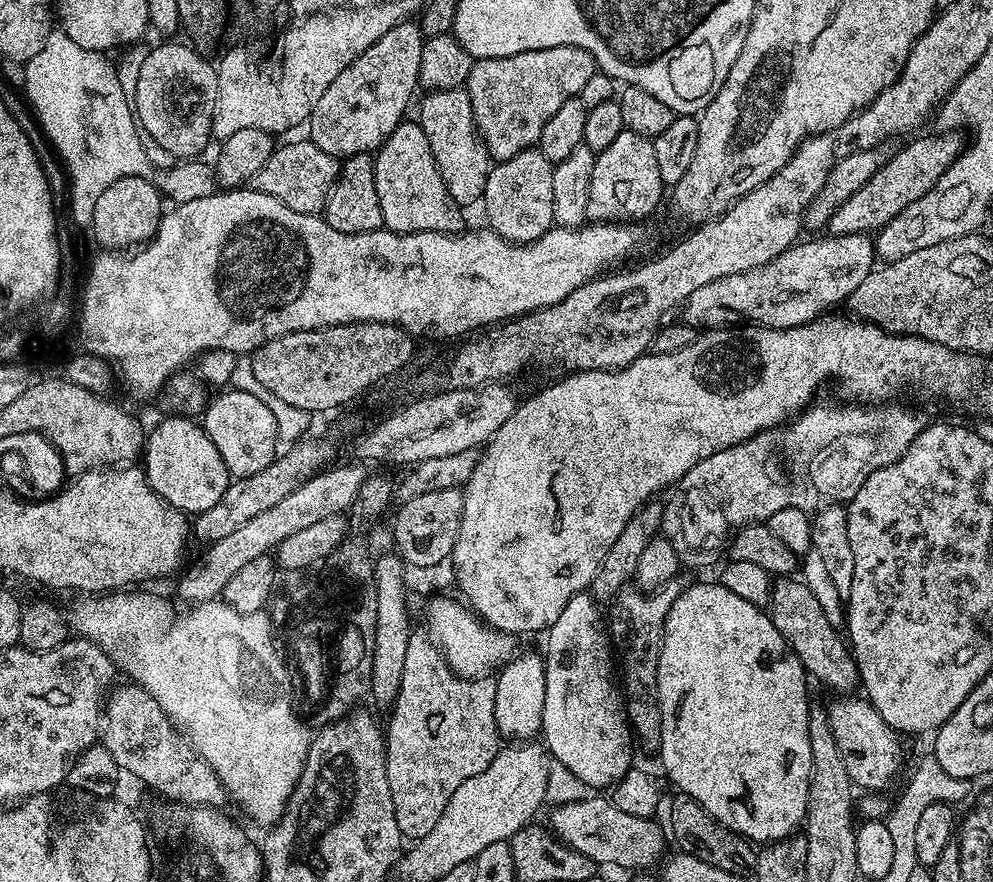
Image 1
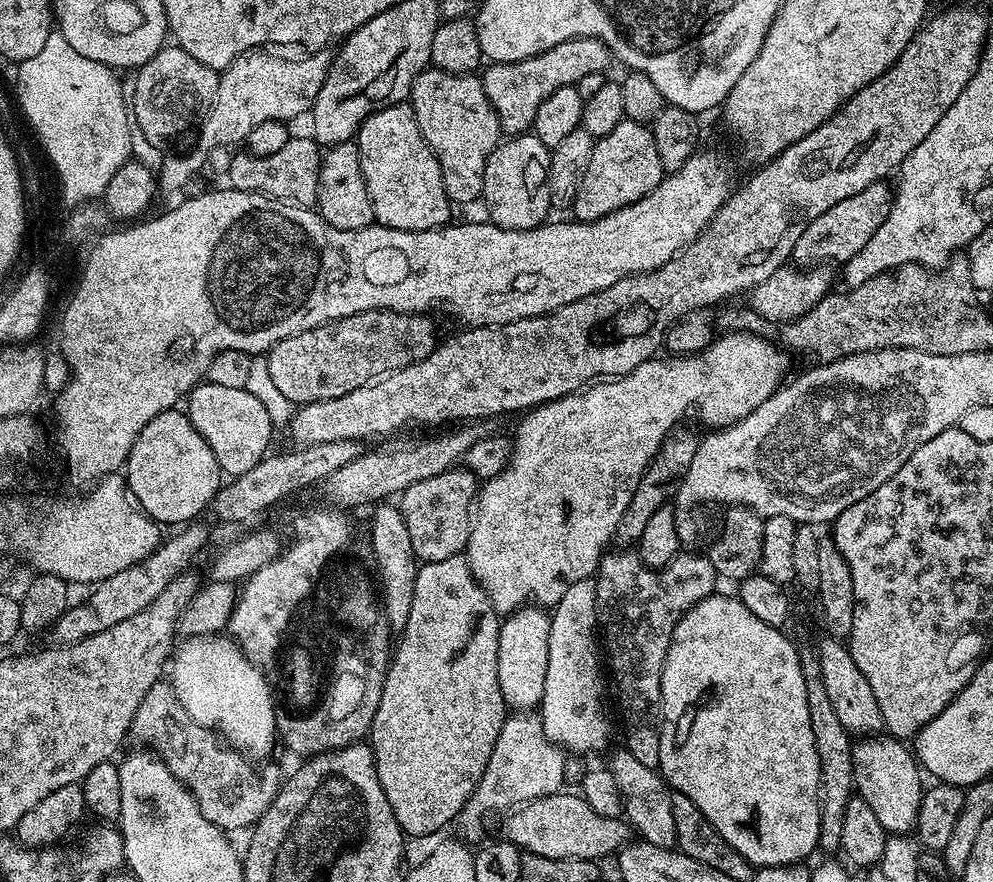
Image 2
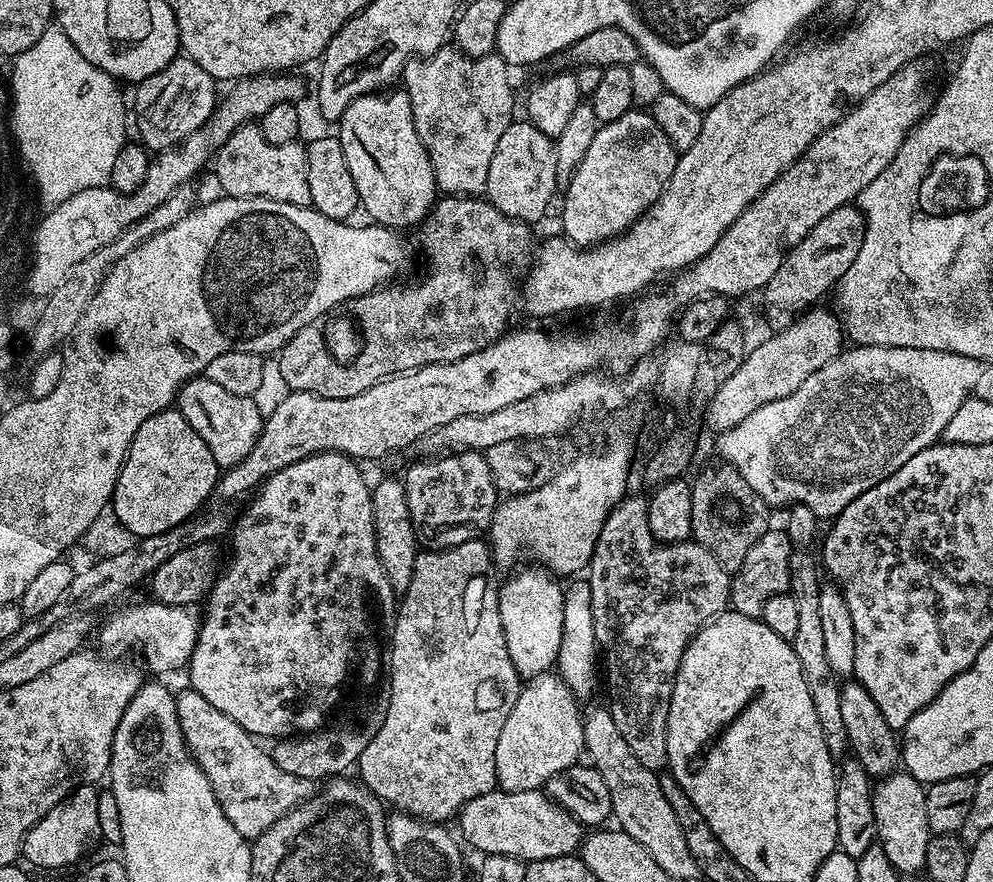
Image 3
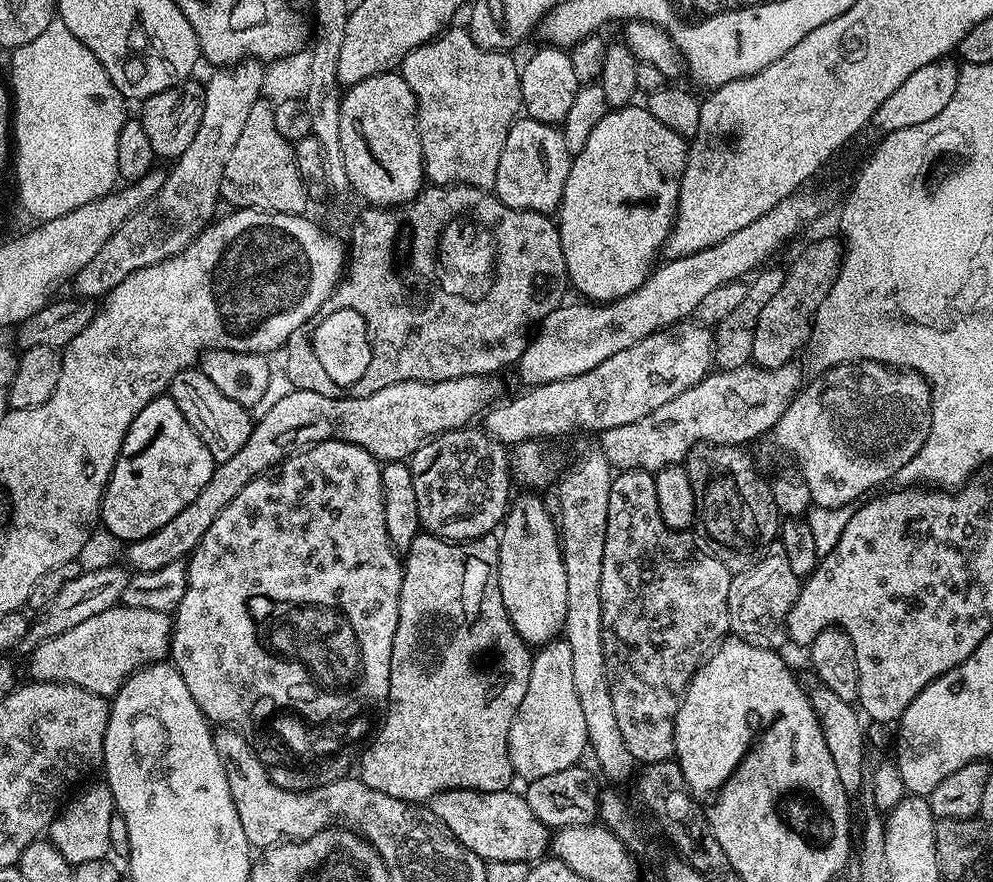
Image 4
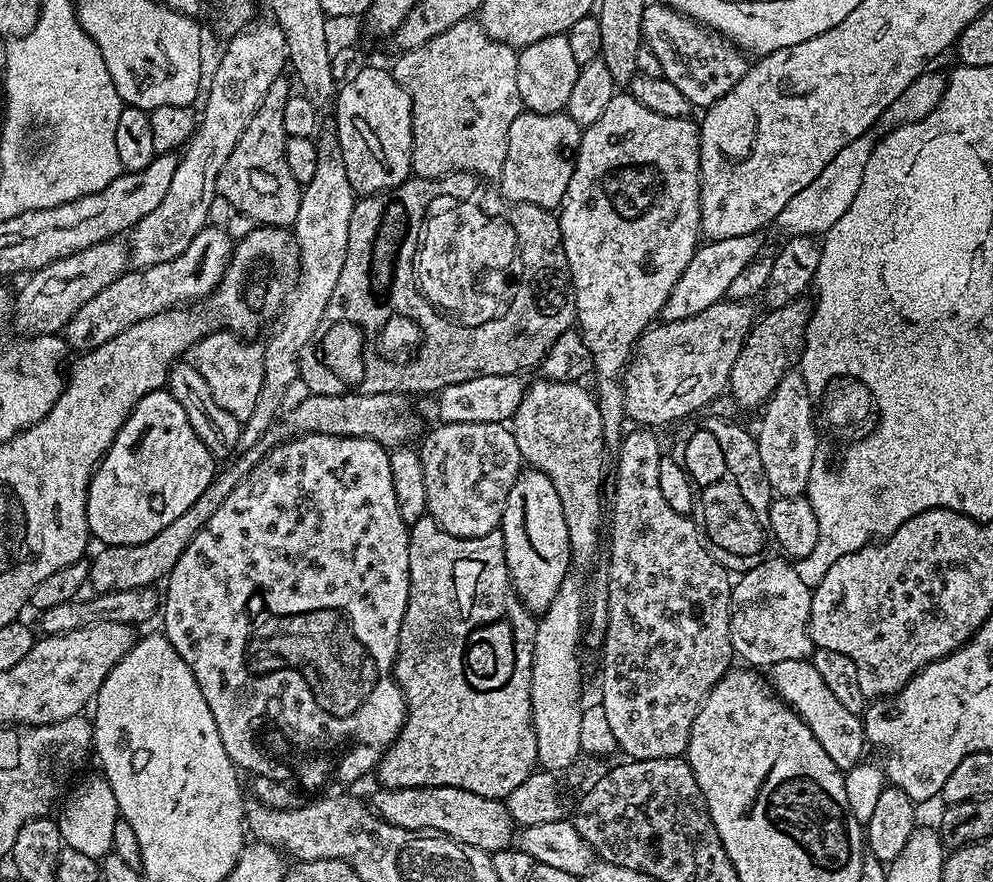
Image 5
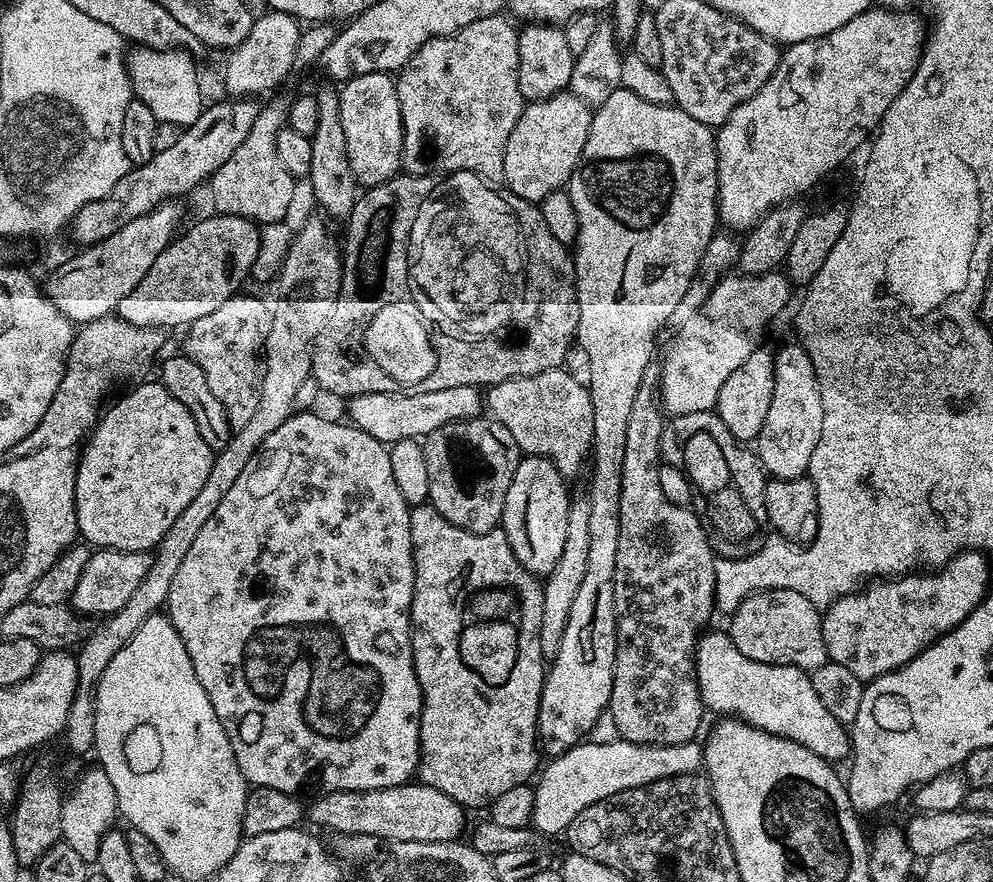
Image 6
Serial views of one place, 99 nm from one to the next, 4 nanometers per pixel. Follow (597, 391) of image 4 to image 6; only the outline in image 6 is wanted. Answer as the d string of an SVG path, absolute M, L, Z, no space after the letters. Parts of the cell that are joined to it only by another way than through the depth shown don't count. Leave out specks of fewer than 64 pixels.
M783 271L767 272L761 276L745 276L743 274L725 275L714 286L710 298L684 324L675 329L676 333L668 340L668 345L663 345L664 361L659 361L658 371L660 374L660 398L663 411L669 417L681 416L682 414L694 414L695 412L710 412L716 407L718 390L726 383L726 378L754 354L756 348L761 347L760 335L764 327L783 310L788 304L788 288L790 281Z

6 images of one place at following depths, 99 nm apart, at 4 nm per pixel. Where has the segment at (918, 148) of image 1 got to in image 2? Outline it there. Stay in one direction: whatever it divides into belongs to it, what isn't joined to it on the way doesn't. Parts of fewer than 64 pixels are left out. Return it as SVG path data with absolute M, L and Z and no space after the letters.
M881 182L866 186L866 190L850 194L850 198L842 198L838 206L830 206L826 214L818 214L818 218L814 218L814 222L810 222L806 230L802 230L802 238L794 242L791 259L800 266L832 266L835 265L835 260L853 260L862 246L866 246L870 238L874 238L874 230L878 230L878 226L882 226L882 222L886 222L890 214L894 192L886 185L887 183Z

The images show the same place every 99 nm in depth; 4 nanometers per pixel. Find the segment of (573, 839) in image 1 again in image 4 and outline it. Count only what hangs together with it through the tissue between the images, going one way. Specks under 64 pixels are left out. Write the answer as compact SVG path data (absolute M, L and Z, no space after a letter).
M446 790L430 801L430 811L450 830L450 834L467 852L487 862L535 862L550 848L550 829L538 818L519 791L479 792Z

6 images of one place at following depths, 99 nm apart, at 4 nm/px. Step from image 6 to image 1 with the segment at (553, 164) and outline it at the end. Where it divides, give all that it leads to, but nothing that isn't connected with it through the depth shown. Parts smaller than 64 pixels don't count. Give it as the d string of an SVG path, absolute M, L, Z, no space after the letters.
M527 148L509 160L499 161L489 171L482 201L487 227L511 244L529 244L550 231L554 226L553 167L536 148Z

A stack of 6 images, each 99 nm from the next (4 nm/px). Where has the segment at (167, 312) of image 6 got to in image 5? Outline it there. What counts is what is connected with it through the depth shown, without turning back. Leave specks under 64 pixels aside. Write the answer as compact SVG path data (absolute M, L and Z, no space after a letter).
M209 226L196 235L194 242L190 242L190 246L186 246L178 258L170 262L158 262L158 266L125 270L117 280L110 282L106 290L94 294L94 298L82 305L68 321L67 343L73 349L80 348L76 350L97 348L102 342L108 342L147 316L191 305L205 294L215 292L226 274L233 247L233 237L228 237L220 228Z

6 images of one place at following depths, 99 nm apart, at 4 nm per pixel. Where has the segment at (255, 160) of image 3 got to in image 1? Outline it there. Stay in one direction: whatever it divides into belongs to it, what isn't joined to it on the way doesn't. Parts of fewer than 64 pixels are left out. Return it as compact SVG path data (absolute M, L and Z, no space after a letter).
M311 138L303 139L293 144L281 143L270 154L270 162L258 170L254 177L254 188L262 194L270 194L270 198L278 198L278 202L290 206L290 210L298 210L298 214L319 216L323 213L334 182L340 177L341 161L326 154L326 150L318 150Z

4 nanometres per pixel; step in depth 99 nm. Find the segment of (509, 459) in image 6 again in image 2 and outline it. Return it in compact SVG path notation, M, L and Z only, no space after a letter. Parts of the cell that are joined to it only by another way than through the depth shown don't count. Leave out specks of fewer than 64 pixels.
M463 466L434 474L434 478L422 478L422 482L414 482L414 486L400 493L398 507L402 518L406 518L406 531L410 534L410 546L414 546L417 561L442 562L467 549L477 499L477 478Z

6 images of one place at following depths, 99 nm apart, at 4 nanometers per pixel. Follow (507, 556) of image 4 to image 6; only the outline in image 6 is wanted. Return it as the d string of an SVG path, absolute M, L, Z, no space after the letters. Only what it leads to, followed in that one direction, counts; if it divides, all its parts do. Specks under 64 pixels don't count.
M524 456L518 470L514 470L514 478L510 482L510 490L506 490L504 503L504 519L502 527L510 546L514 550L514 558L526 566L537 578L549 576L562 555L562 546L566 542L566 518L570 495L566 485L566 477L550 462L541 456Z

